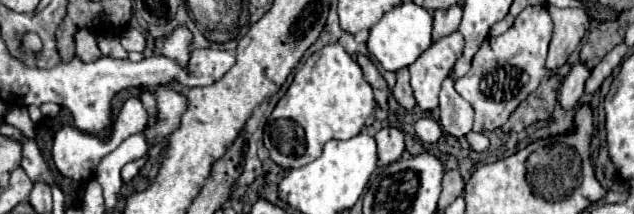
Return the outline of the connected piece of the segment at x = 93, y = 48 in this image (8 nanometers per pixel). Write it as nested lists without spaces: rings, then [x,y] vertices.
[[[89,30],[77,32],[75,42],[77,42],[77,58],[81,58],[85,62],[95,62],[97,58],[101,58],[101,50],[97,46],[93,32],[89,32]]]

